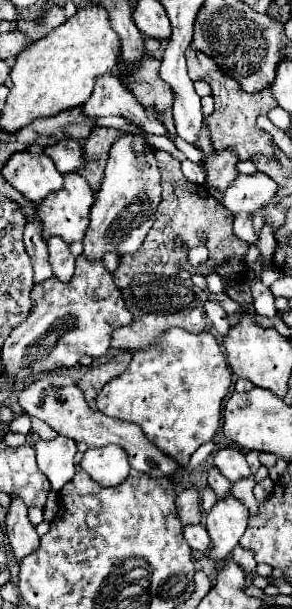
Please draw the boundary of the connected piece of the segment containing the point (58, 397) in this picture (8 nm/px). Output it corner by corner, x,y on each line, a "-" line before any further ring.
48,375
44,379
32,383
30,387
26,387
20,393
18,403
22,405
24,413
46,421
58,435
64,435
74,441
84,441
88,447
118,445
118,447
126,449
126,453
130,457
130,467
146,473
150,477
168,477
174,471
178,471
178,465
168,455
164,455
158,447
154,447
144,437
144,433
138,425
120,421
120,419
112,419
100,411
90,409
88,403
84,401
82,391
76,387
76,383
68,375

